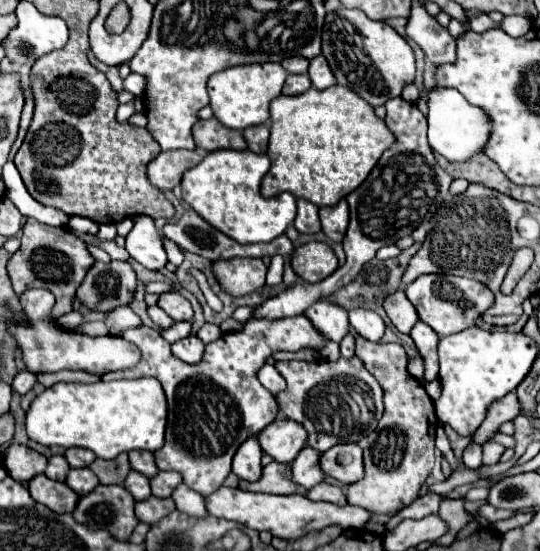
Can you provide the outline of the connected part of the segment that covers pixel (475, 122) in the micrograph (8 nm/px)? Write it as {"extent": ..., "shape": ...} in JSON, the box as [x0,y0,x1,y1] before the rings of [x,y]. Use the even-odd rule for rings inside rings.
{"extent":[427,86,493,162],"shape":[[[435,86],[427,96],[427,122],[429,122],[429,146],[445,156],[449,162],[467,162],[477,154],[483,154],[483,148],[491,136],[493,120],[489,114],[465,102],[463,94],[453,88]]]}

